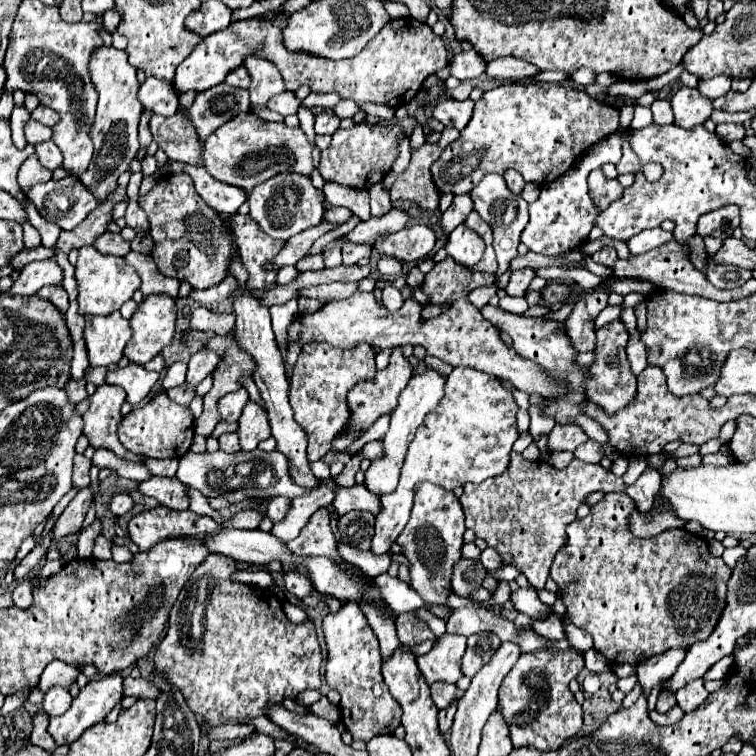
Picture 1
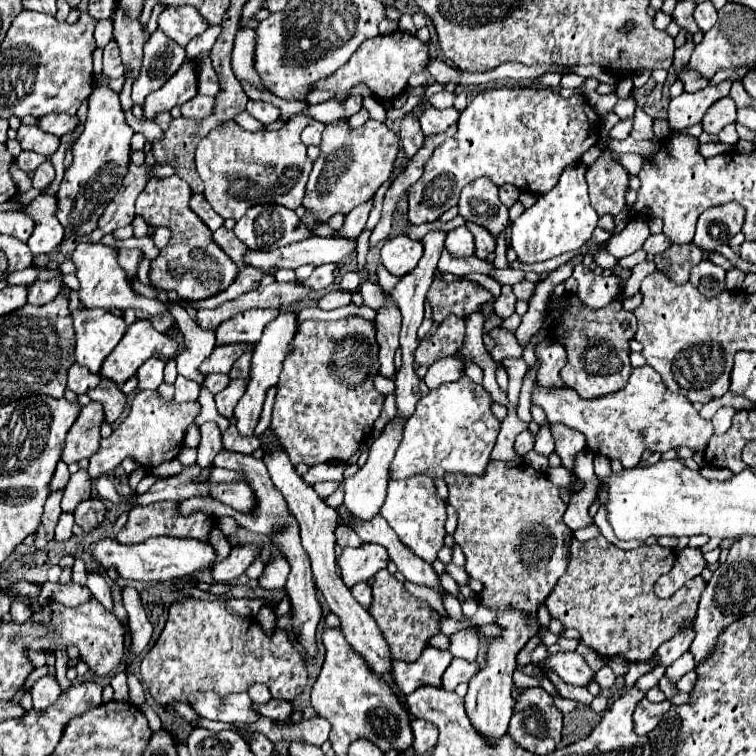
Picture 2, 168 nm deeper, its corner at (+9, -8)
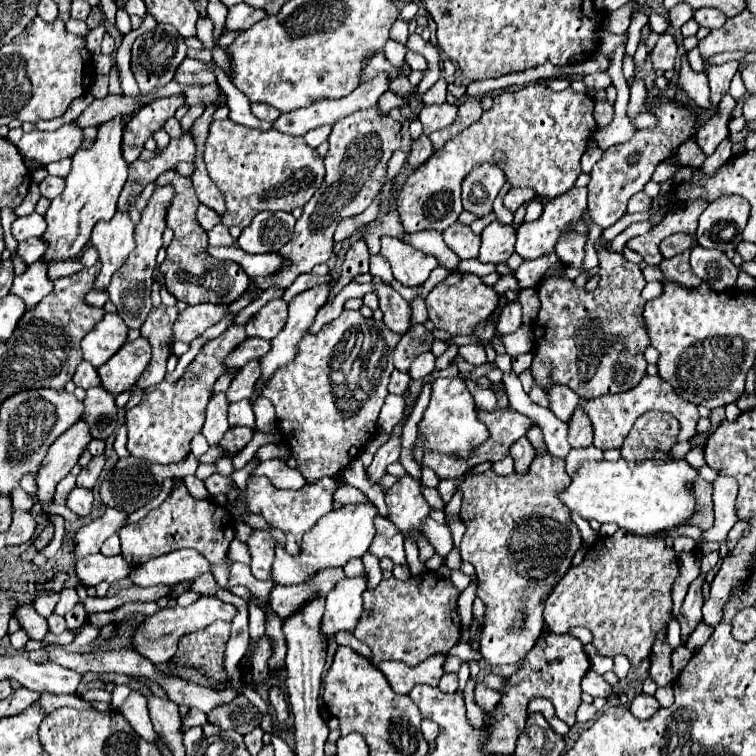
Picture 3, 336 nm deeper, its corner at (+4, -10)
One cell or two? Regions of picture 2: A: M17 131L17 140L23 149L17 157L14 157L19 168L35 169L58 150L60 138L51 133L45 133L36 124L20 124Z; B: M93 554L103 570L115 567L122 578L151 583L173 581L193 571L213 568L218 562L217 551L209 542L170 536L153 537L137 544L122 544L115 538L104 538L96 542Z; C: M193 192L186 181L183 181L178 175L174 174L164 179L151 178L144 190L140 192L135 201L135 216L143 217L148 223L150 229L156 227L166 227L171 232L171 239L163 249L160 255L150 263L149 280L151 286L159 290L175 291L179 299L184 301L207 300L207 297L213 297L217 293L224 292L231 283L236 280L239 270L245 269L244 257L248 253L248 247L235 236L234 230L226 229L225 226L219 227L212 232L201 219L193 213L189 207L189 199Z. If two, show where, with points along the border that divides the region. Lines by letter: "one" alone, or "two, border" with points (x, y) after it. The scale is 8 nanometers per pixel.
A: two, border (23, 150), (34, 151), (48, 157)
B: one
C: two, border (213, 232), (212, 239), (239, 269)

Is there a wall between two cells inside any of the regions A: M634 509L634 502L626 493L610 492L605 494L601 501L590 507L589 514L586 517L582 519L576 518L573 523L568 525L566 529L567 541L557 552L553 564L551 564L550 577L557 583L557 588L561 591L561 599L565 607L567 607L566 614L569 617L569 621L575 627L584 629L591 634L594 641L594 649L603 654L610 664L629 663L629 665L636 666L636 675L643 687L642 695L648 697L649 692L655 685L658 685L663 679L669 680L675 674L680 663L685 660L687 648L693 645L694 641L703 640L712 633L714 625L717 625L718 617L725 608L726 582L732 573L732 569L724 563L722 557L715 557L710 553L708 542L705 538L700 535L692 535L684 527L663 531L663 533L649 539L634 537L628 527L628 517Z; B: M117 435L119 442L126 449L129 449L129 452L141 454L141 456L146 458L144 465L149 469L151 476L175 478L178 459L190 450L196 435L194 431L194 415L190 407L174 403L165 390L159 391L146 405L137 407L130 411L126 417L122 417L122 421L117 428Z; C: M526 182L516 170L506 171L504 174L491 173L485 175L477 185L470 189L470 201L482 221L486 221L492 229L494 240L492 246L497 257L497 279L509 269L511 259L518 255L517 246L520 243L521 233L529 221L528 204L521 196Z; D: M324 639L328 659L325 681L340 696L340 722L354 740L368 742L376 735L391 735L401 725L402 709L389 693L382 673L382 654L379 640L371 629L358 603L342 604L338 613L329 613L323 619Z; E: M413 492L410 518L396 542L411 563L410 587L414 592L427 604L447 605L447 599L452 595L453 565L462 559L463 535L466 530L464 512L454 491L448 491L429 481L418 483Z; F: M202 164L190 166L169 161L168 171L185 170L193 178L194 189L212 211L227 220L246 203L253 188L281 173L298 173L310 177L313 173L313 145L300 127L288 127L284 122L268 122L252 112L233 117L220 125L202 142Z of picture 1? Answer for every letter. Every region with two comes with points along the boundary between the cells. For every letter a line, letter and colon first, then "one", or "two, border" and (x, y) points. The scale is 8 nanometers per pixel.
A: two, border (686, 649), (682, 646), (665, 649), (662, 652), (646, 657), (636, 666)
B: two, border (146, 458), (175, 458), (177, 460)
C: two, border (503, 174), (506, 186), (513, 193), (519, 194)
D: one
E: one
F: two, border (202, 163), (203, 168), (210, 176), (239, 188), (247, 196)

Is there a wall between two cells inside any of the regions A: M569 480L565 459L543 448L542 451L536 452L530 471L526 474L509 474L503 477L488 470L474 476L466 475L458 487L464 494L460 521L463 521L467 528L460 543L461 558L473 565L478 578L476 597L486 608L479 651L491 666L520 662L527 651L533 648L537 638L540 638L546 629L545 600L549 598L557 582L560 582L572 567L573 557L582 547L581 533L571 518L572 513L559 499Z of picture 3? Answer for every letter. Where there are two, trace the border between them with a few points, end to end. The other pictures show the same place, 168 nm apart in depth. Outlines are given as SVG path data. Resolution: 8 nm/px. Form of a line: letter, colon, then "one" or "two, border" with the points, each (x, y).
A: one

